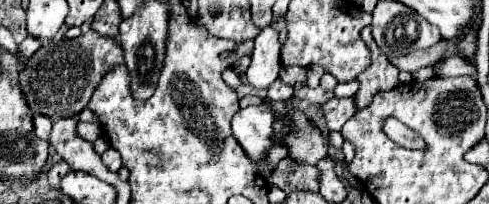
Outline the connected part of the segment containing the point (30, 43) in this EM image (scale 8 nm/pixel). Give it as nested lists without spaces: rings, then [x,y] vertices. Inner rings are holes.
[[[25,37],[25,41],[19,45],[19,51],[21,55],[25,57],[33,57],[33,53],[37,53],[37,49],[41,47],[41,41],[37,41],[37,37]]]

